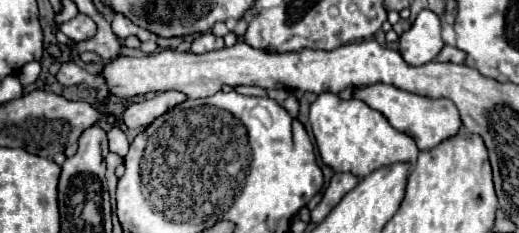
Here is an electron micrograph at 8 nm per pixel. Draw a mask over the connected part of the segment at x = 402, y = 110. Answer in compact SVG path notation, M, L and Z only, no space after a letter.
M381 83L379 85L371 85L371 87L363 87L363 89L355 89L355 97L363 99L373 109L381 111L395 129L411 135L417 141L417 147L421 151L437 147L441 141L451 139L453 135L459 135L461 129L463 129L459 111L457 111L455 103L449 101L449 99L421 97L421 95L409 93L409 91L391 87L391 85L381 85Z

